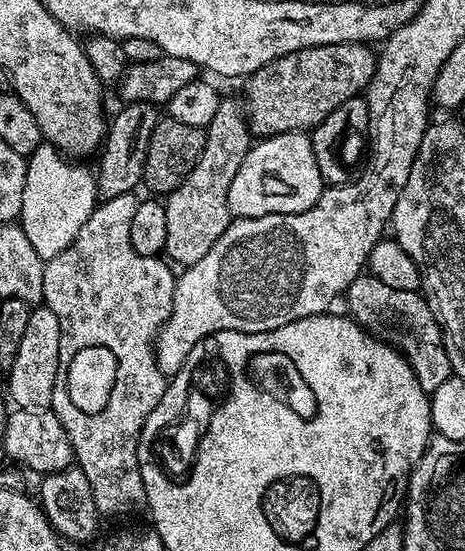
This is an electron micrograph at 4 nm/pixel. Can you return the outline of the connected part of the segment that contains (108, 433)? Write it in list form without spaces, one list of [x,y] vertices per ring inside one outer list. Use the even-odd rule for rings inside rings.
[[[132,192],[101,201],[71,245],[46,260],[43,271],[43,305],[55,311],[55,319],[59,319],[59,367],[55,375],[52,408],[67,431],[74,460],[87,477],[92,498],[102,516],[142,512],[146,508],[146,492],[138,467],[137,436],[141,434],[150,409],[163,399],[167,384],[165,374],[157,370],[155,342],[157,332],[173,314],[173,292],[177,283],[175,273],[172,273],[174,270],[160,256],[139,255],[139,251],[131,247],[131,218],[139,204],[137,196]],[[83,347],[107,347],[117,360],[117,374],[109,400],[96,411],[86,411],[77,405],[75,399],[71,399],[71,391],[67,391],[71,362]]]

